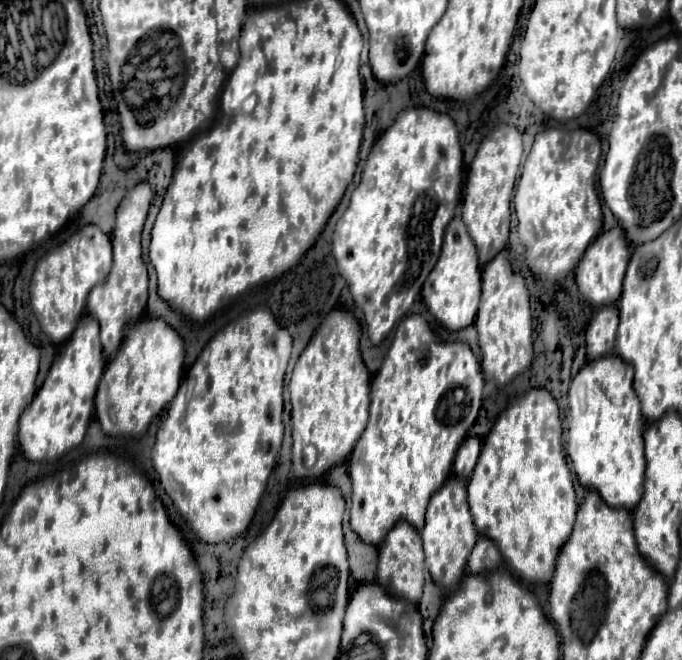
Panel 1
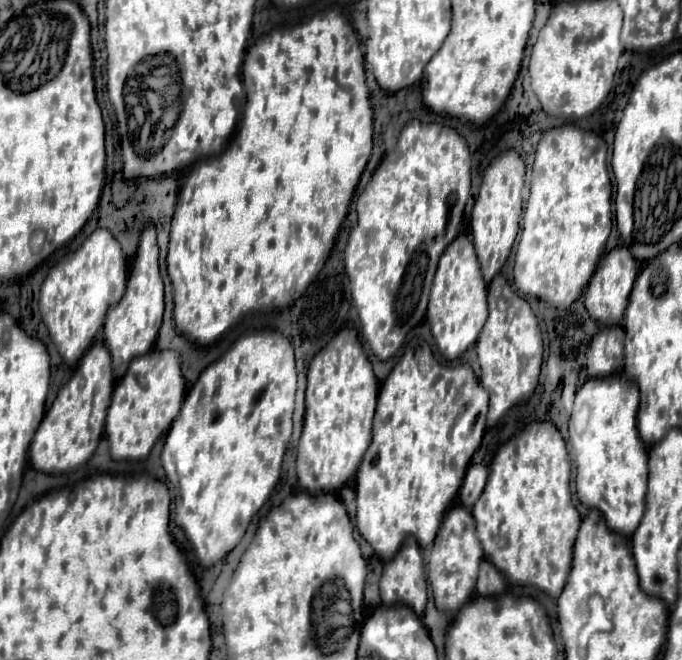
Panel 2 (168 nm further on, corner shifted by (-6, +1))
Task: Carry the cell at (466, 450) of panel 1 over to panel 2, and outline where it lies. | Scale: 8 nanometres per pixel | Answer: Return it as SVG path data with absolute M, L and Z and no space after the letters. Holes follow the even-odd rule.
M471 465L467 475L465 475L465 481L461 485L461 491L459 491L459 503L467 509L471 509L479 495L483 493L483 487L485 487L485 481L487 481L487 467L481 467L481 465Z

